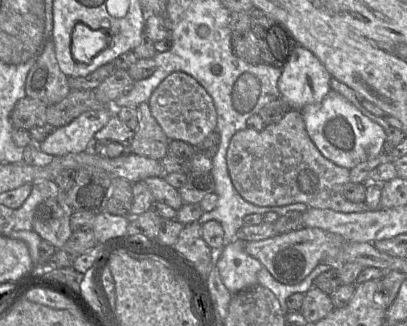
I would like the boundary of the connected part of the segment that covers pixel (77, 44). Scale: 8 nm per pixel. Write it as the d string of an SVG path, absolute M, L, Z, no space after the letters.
M77 23L72 33L71 53L75 61L89 64L108 45L104 30L92 30L83 23Z

